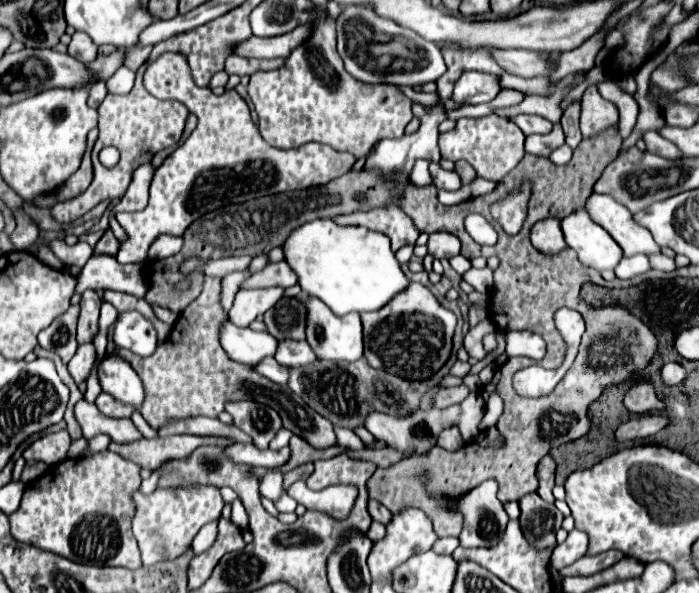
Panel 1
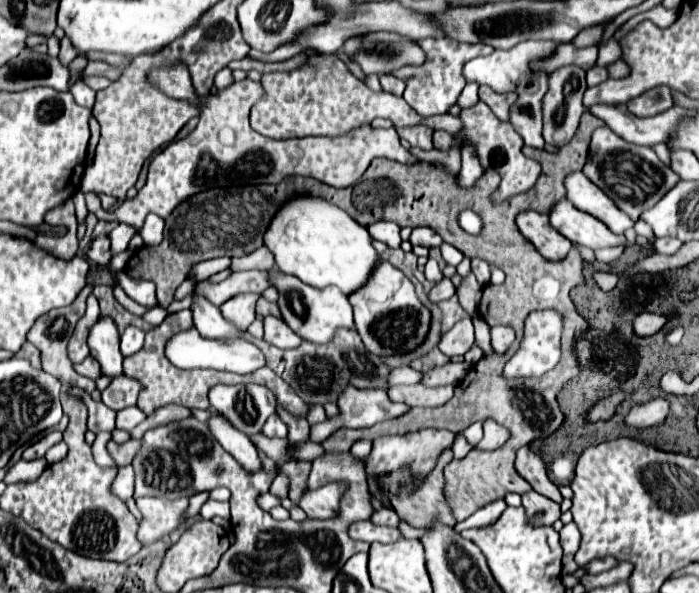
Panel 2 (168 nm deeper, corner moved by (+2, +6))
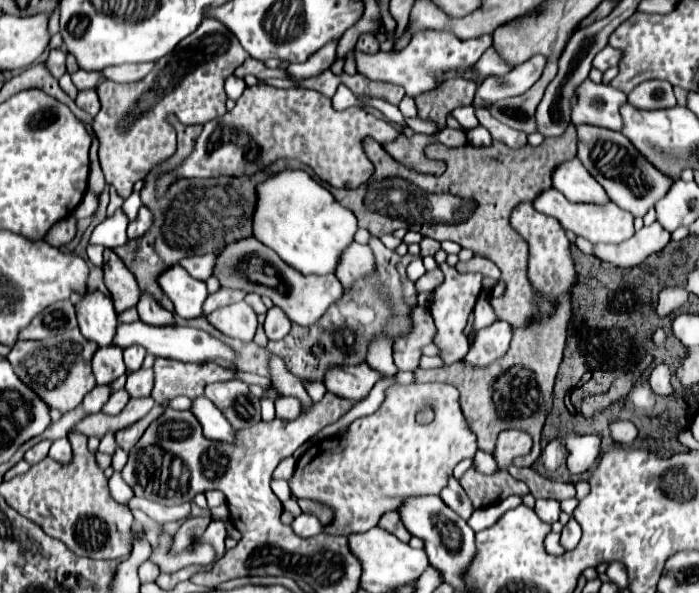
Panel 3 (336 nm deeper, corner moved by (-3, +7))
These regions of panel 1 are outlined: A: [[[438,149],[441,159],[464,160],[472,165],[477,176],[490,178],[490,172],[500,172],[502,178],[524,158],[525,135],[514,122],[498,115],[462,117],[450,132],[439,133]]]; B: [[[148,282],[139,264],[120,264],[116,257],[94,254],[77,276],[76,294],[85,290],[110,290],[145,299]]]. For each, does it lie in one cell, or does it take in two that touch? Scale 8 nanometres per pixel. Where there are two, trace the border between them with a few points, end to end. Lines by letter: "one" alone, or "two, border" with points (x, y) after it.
A: one
B: one

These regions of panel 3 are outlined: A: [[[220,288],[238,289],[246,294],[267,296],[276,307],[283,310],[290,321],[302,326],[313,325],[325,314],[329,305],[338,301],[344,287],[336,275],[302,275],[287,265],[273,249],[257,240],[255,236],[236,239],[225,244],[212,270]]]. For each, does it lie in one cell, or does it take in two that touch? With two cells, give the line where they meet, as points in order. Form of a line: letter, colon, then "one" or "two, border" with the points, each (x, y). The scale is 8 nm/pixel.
A: one

